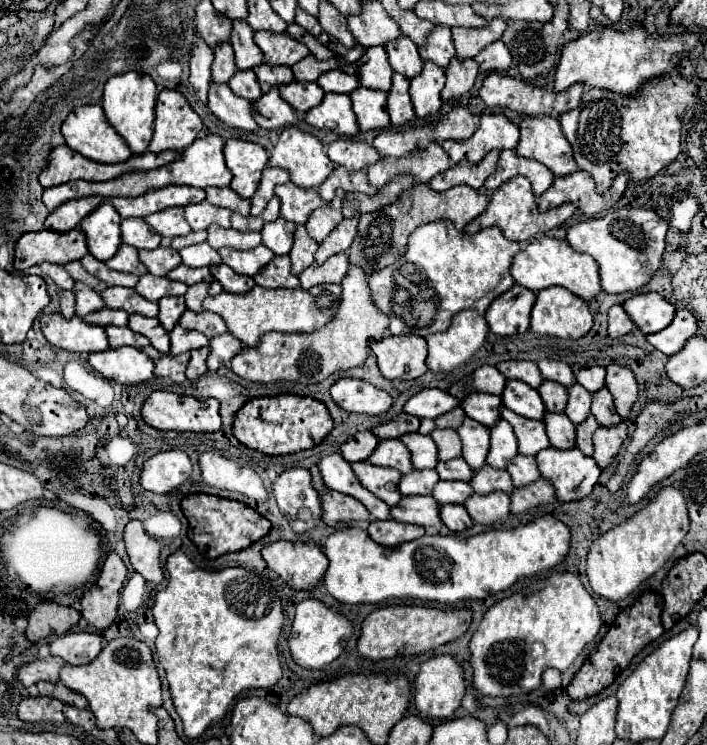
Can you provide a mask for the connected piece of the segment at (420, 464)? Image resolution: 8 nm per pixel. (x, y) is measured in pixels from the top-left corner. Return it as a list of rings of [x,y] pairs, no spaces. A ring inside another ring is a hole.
[[[414,433],[414,435],[404,435],[402,443],[410,449],[412,463],[416,469],[434,469],[438,465],[438,447],[432,437]]]

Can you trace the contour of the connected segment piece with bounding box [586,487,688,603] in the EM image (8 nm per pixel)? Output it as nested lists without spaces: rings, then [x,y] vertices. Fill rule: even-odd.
[[[664,487],[644,509],[622,525],[606,531],[596,539],[588,551],[586,575],[596,595],[608,601],[622,601],[646,579],[662,569],[670,559],[676,545],[688,533],[688,509],[686,499],[674,487]]]

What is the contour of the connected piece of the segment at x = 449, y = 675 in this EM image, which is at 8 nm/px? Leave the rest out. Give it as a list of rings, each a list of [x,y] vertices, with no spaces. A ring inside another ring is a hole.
[[[436,655],[426,659],[420,665],[420,673],[414,679],[414,705],[416,711],[422,719],[450,719],[452,713],[460,707],[460,701],[464,697],[464,677],[462,677],[462,667],[450,657],[450,655]]]

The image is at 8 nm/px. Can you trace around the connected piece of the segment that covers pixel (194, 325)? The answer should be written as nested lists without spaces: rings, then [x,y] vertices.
[[[184,311],[180,321],[178,321],[180,327],[184,329],[194,329],[194,331],[200,331],[204,333],[208,339],[216,337],[216,335],[222,335],[226,333],[226,323],[220,315],[216,313],[210,313],[210,311],[202,311],[202,313],[194,313],[194,311]]]

